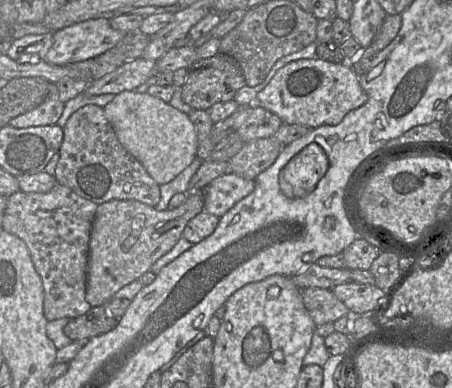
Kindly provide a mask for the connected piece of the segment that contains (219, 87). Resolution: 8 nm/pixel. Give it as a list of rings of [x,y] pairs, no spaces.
[[[217,53],[191,65],[181,86],[181,98],[192,109],[207,111],[215,103],[233,100],[235,93],[244,86],[246,81],[237,61],[227,54]]]

